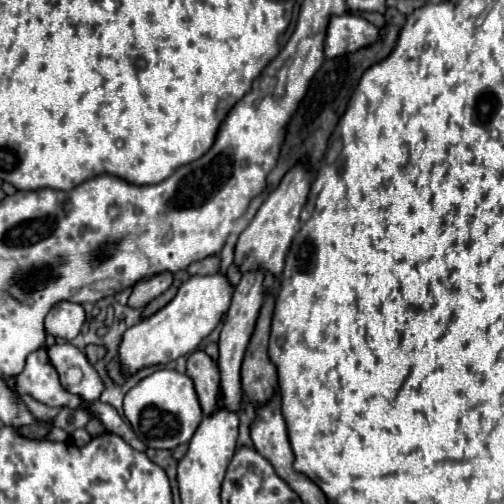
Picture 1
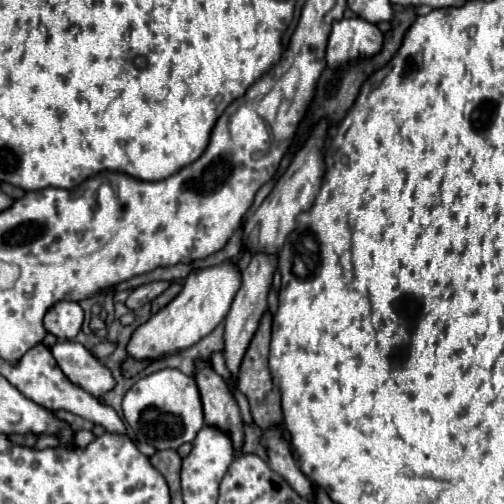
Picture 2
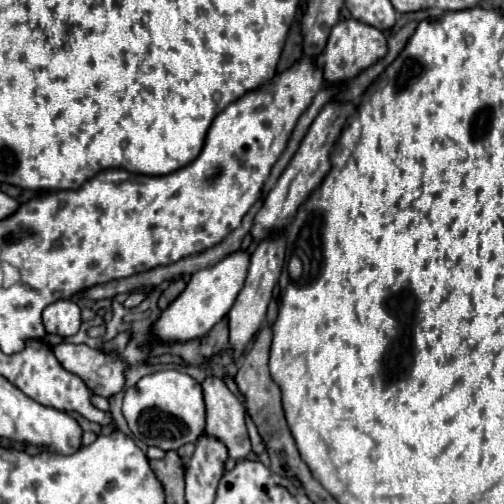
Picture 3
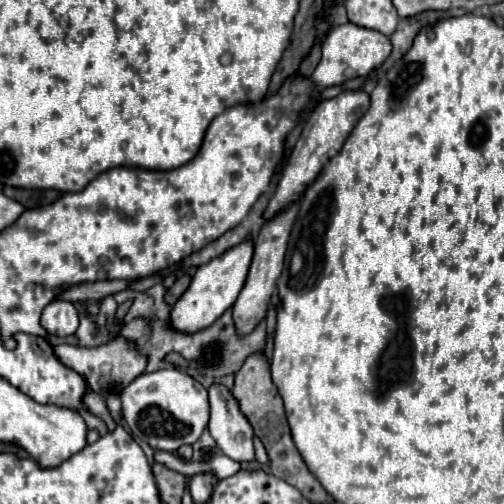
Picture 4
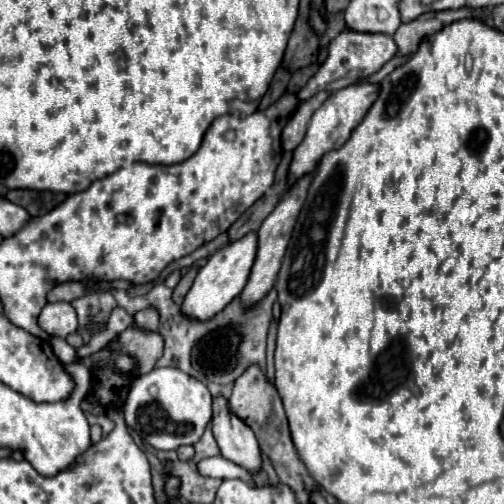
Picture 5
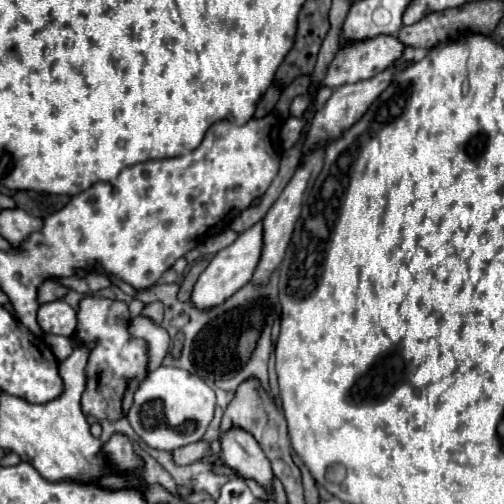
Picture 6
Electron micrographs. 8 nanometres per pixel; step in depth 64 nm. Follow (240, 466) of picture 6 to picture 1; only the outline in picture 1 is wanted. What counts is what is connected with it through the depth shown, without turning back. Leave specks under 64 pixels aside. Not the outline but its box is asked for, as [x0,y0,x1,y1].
[188,350,220,416]

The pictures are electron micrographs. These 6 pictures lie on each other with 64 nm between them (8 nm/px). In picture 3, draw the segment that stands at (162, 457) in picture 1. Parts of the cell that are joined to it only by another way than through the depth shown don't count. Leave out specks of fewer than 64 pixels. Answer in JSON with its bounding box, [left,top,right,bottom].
[150,452,184,494]

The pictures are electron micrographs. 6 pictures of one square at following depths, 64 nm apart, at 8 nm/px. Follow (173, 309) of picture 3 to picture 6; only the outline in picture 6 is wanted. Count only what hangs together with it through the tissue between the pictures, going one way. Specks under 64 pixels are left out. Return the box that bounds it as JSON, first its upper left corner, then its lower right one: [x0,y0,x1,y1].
[192,220,262,308]

